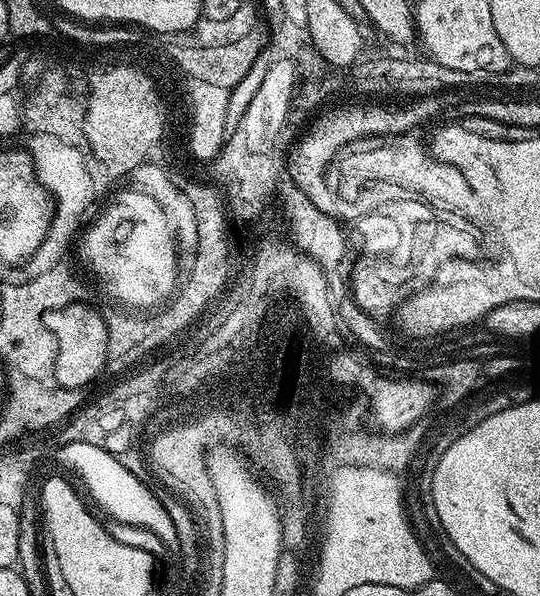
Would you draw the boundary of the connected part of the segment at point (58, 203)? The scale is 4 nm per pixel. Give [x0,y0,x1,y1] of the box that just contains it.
[24,134,96,278]

